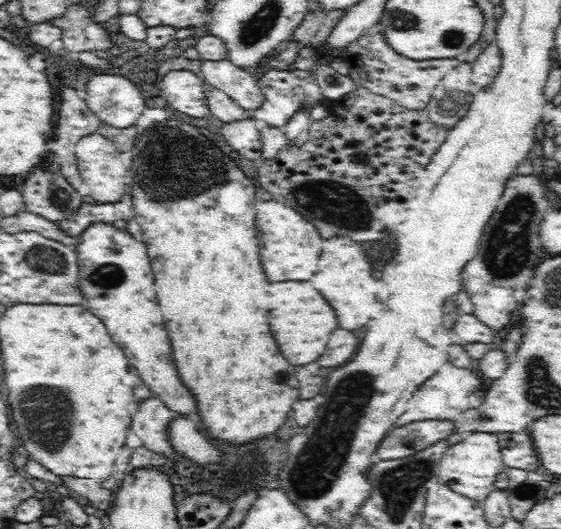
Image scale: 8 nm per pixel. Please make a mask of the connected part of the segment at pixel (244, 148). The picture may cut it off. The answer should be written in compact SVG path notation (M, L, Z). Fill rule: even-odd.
M252 116L228 122L222 121L218 132L234 152L238 152L244 158L258 160L261 140L258 123Z

